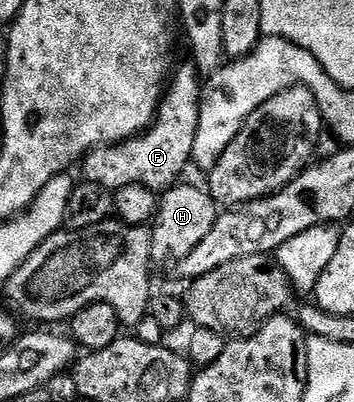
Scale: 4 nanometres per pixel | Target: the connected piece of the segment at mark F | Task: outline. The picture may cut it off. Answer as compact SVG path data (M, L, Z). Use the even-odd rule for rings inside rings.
M193 65L177 67L168 89L163 93L162 100L158 104L158 112L154 116L153 122L140 134L127 138L124 142L115 142L113 146L101 146L98 150L91 150L84 159L86 166L87 183L101 188L106 192L113 192L124 188L128 184L140 184L149 190L161 192L177 183L178 178L189 167L192 162L192 144L196 144L196 128L198 127L198 117L200 116L200 104L202 103L202 92L204 89L203 79L199 71Z

